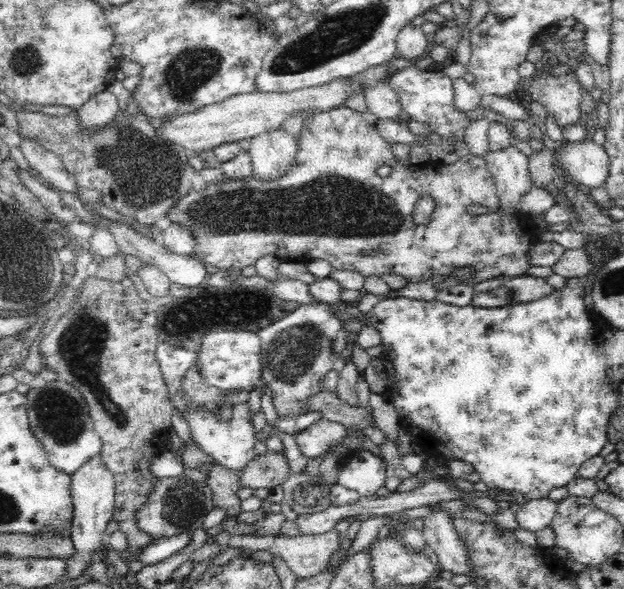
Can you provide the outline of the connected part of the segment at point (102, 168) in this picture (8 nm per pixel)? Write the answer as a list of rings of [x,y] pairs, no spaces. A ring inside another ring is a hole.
[[[129,98],[127,108],[101,130],[82,130],[75,111],[65,116],[49,116],[41,111],[17,112],[19,136],[39,143],[61,159],[64,167],[83,189],[99,191],[109,210],[133,216],[137,223],[165,225],[167,212],[192,192],[192,179],[185,178],[187,149],[165,141],[149,123],[137,101]]]

